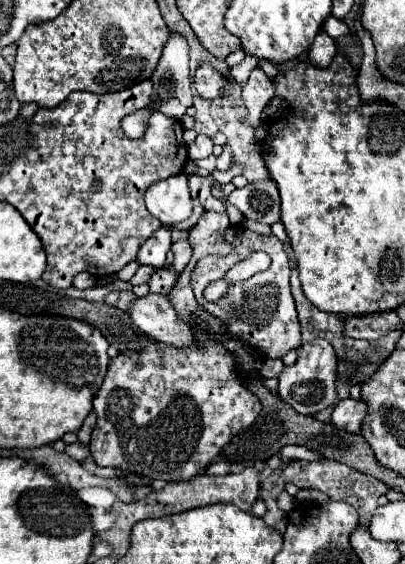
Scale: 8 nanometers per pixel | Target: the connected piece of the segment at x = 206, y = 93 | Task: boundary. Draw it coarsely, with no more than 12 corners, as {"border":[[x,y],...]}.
{"border":[[210,65],[194,75],[202,99],[214,99],[222,91],[222,75]]}

